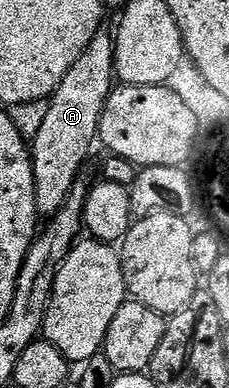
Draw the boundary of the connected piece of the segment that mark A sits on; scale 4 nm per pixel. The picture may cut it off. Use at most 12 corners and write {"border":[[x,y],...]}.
{"border":[[101,30],[48,99],[29,144],[40,217],[69,198],[111,97]]}

